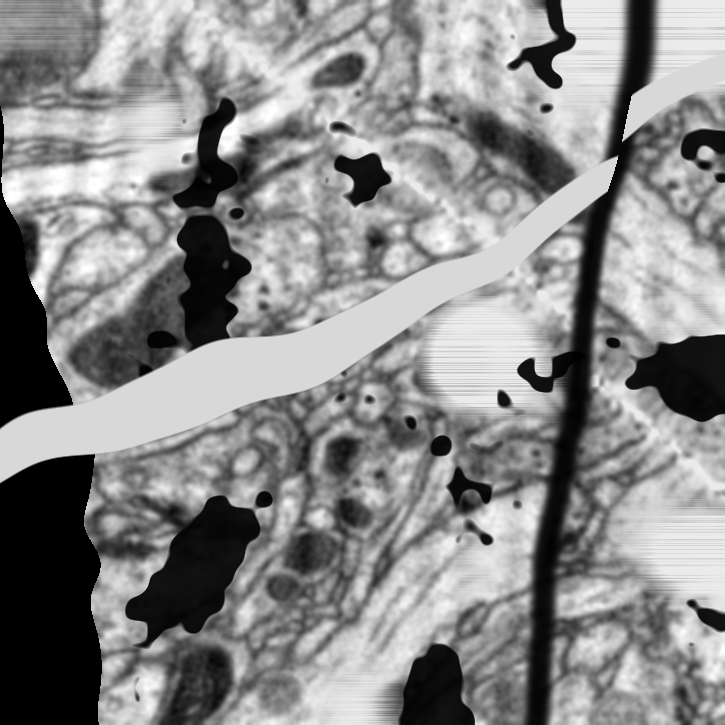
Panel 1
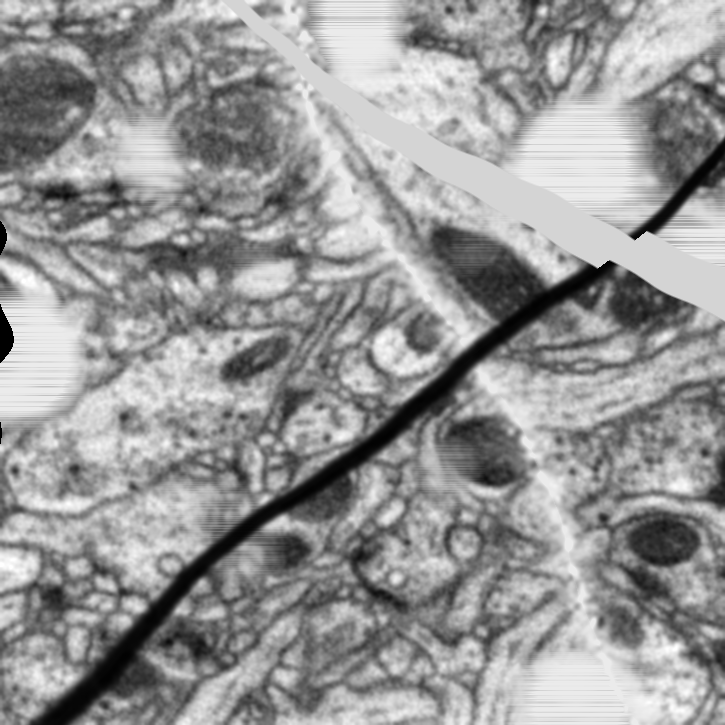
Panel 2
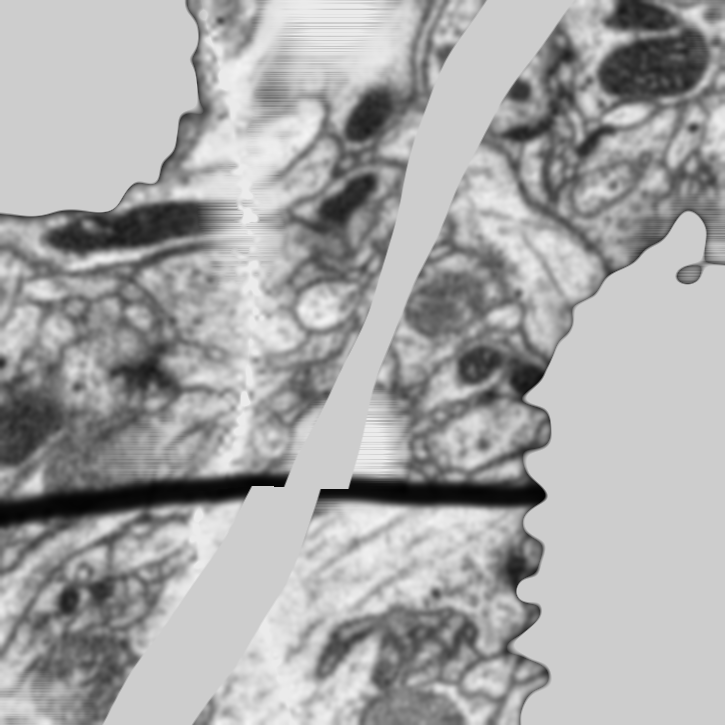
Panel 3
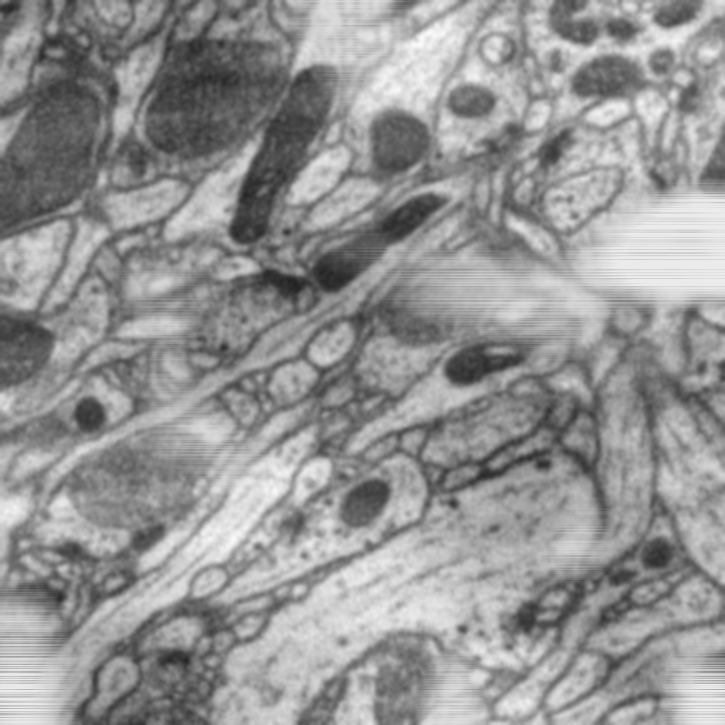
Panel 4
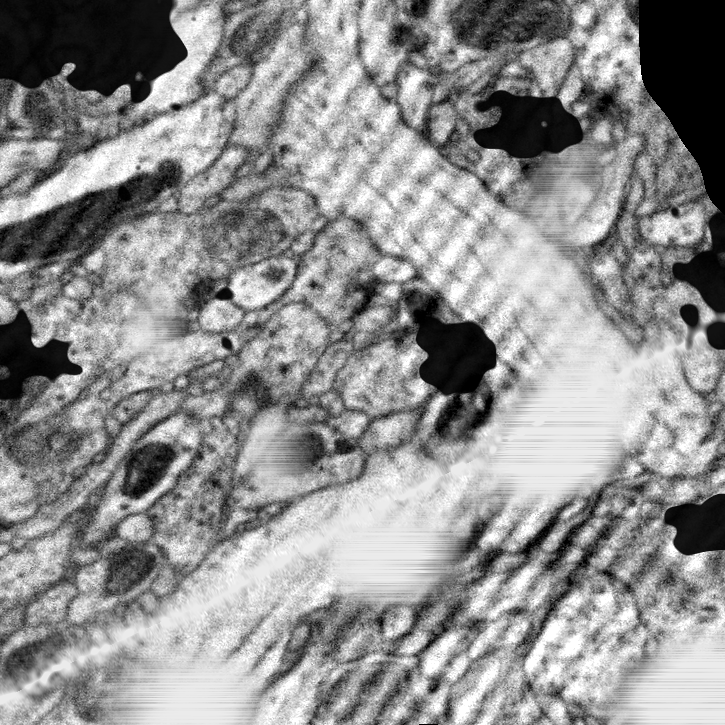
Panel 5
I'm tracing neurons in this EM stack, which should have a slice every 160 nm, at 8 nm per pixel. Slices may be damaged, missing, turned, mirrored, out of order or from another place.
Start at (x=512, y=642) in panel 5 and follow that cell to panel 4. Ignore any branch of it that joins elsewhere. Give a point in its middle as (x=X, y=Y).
(x=588, y=669)

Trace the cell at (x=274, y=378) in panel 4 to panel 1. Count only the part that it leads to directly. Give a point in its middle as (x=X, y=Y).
(x=403, y=259)

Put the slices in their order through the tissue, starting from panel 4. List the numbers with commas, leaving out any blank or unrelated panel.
4, 3, 5, 1, 2

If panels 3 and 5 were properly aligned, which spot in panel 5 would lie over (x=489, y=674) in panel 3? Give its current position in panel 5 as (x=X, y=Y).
(x=460, y=637)

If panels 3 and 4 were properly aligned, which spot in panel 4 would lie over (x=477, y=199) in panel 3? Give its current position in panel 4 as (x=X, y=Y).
(x=451, y=216)

